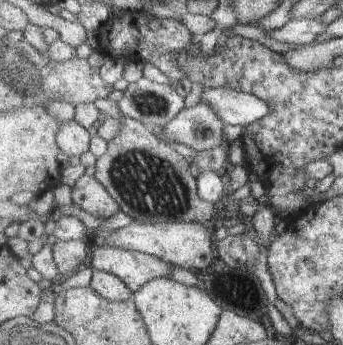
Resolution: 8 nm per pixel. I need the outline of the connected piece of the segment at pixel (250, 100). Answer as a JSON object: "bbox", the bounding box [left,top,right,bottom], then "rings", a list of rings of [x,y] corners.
{"bbox":[201,87,270,127],"rings":[[[230,87],[218,89],[206,88],[201,96],[201,101],[204,101],[208,107],[212,107],[214,113],[220,115],[220,119],[224,121],[225,125],[235,125],[237,123],[245,127],[270,113],[270,105],[266,101],[259,99],[253,94],[230,89]]]}

